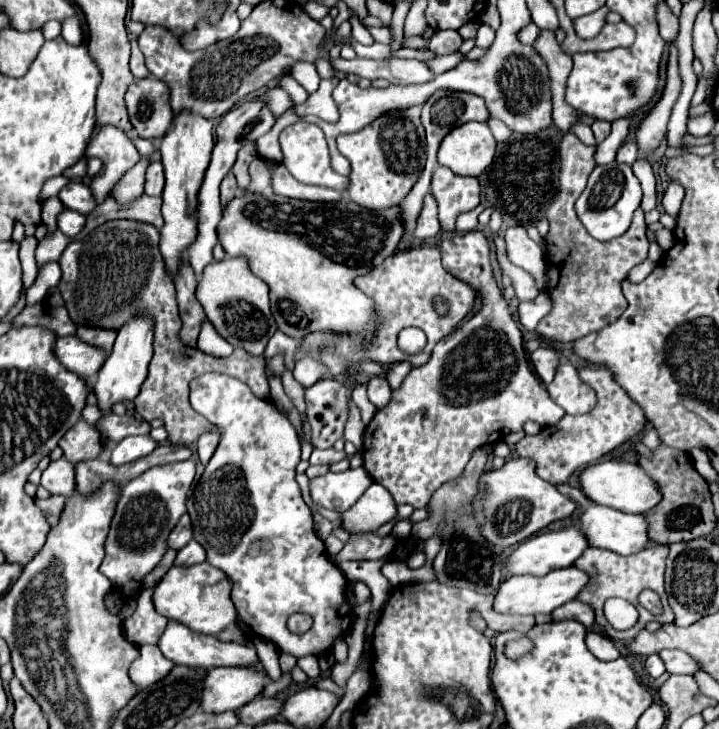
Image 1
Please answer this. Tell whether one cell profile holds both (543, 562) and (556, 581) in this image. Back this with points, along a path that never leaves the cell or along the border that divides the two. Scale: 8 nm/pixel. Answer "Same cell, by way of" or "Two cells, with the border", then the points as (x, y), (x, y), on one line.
Two cells, with the border (508, 575), (514, 576), (530, 574), (535, 576), (544, 576), (545, 574), (551, 573), (554, 569), (571, 567), (574, 564)

